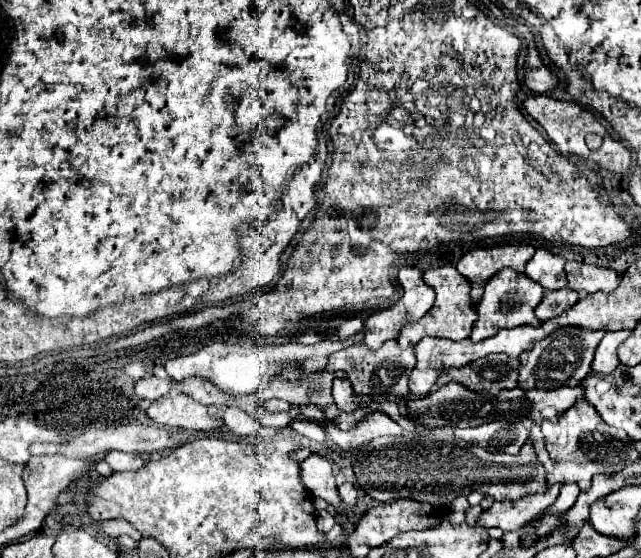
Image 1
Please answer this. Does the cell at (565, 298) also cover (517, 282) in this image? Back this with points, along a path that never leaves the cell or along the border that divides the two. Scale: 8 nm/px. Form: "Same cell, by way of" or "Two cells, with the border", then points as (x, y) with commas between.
Two cells, with the border (541, 321), (536, 316), (535, 311), (536, 308), (540, 305), (540, 302), (543, 300), (545, 291)

